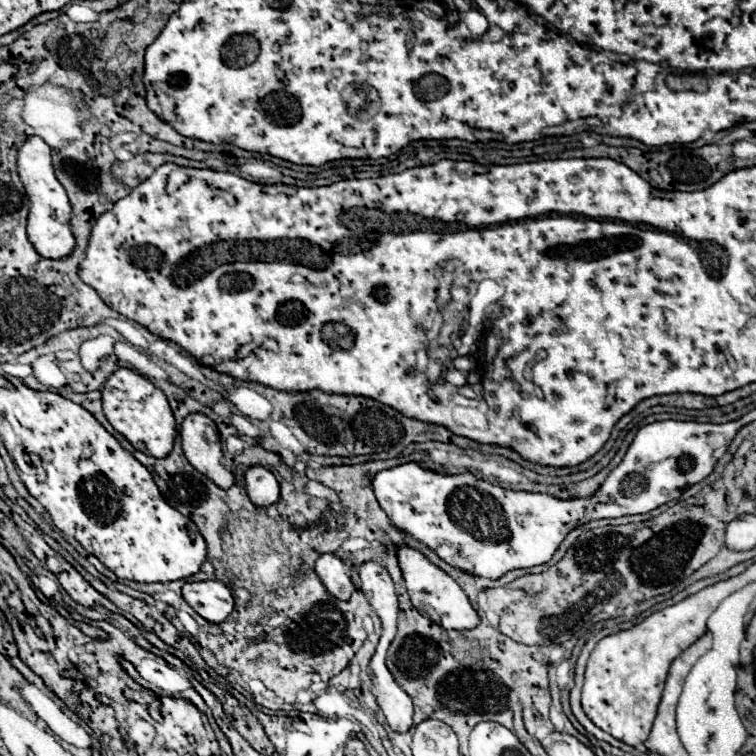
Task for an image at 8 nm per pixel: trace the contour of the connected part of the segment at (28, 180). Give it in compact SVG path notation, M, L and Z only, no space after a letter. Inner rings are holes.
M27 137L23 141L23 145L17 151L17 171L19 171L21 183L27 191L27 197L31 201L29 221L27 221L29 241L35 245L35 249L41 257L61 259L61 257L69 255L75 247L75 237L69 229L71 205L69 205L63 185L55 177L55 171L51 165L51 149L41 137Z

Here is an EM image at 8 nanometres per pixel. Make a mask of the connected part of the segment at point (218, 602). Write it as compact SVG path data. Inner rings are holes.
M219 581L185 583L183 599L193 607L193 611L211 623L223 623L233 611L231 591Z

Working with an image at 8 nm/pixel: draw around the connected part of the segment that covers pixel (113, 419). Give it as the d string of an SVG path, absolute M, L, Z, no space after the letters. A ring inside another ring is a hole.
M119 369L111 373L101 389L101 401L103 401L103 413L107 421L135 449L157 459L161 459L163 455L169 455L175 443L177 423L165 393L159 387L155 387L147 377L135 373L133 369Z

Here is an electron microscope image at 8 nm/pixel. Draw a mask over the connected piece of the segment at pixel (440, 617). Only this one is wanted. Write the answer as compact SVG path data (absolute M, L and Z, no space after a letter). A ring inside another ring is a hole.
M399 547L397 555L399 555L399 565L401 565L401 571L403 571L403 577L407 583L407 593L411 597L411 603L423 617L437 621L445 629L457 629L457 631L479 625L479 613L473 609L469 597L445 571L441 571L437 565L427 561L415 549Z

